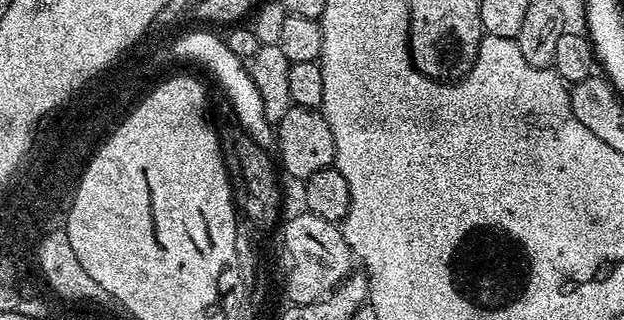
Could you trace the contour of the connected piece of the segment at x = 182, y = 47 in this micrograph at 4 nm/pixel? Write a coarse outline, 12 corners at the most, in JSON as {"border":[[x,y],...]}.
{"border":[[207,31],[176,36],[167,55],[193,61],[217,79],[243,131],[274,146],[246,62]]}

